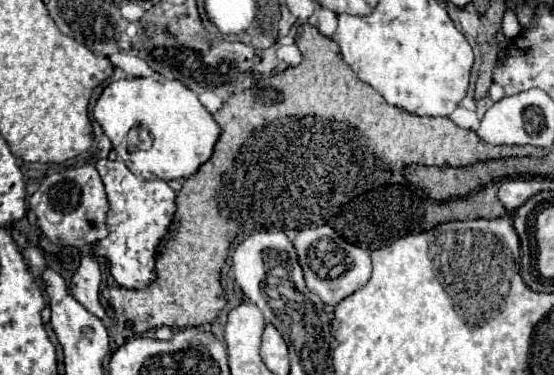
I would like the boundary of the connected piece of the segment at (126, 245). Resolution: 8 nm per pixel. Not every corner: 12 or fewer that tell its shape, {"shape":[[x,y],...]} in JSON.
{"shape":[[98,160],[110,210],[92,256],[122,288],[156,280],[176,192]]}

